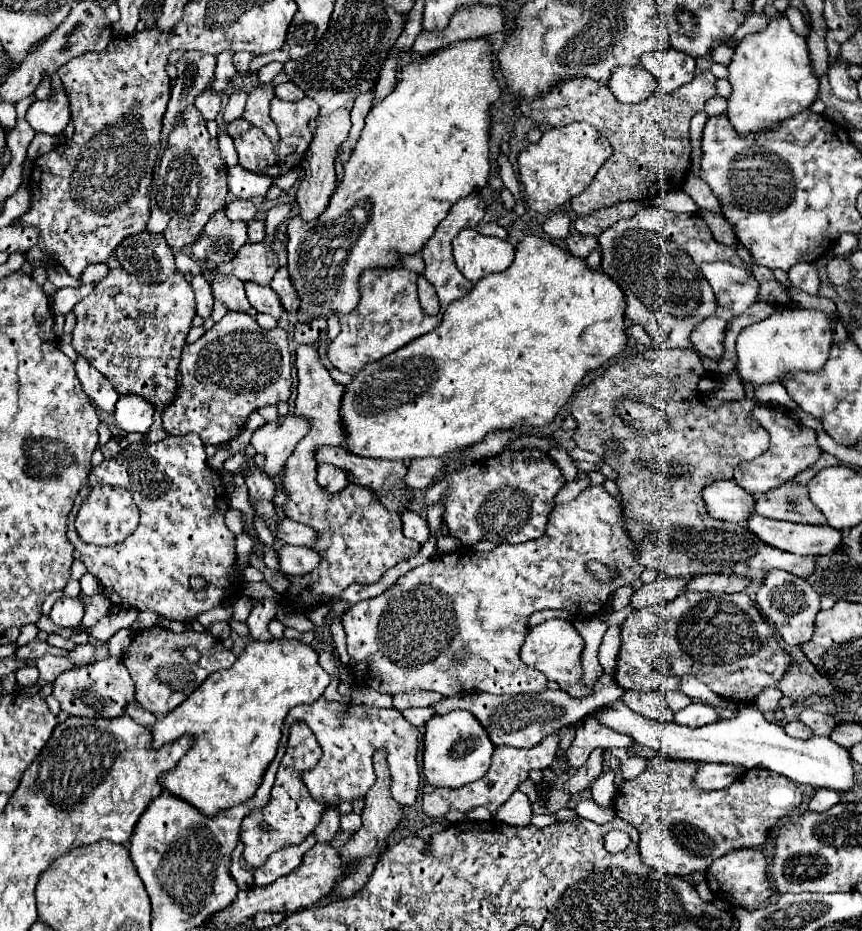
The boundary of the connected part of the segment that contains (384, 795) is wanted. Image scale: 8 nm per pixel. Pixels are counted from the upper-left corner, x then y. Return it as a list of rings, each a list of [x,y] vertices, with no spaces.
[[[383,749],[377,750],[377,753],[373,755],[373,763],[375,763],[377,779],[365,795],[365,807],[363,807],[363,813],[361,813],[361,819],[363,819],[361,829],[357,829],[353,833],[353,837],[341,849],[343,859],[349,863],[349,873],[335,885],[335,891],[333,891],[333,897],[331,897],[333,901],[351,897],[353,893],[357,893],[363,887],[363,883],[367,883],[367,879],[369,879],[369,875],[371,875],[371,871],[373,871],[373,867],[379,859],[379,853],[387,847],[389,833],[397,827],[397,823],[401,819],[401,805],[389,793],[389,767],[387,767],[387,755],[385,755]]]

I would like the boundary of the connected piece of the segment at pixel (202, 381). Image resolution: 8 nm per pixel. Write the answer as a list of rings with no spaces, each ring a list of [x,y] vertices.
[[[229,311],[219,323],[215,323],[209,331],[205,331],[205,335],[195,341],[195,343],[187,343],[185,345],[185,351],[181,355],[181,363],[179,363],[179,371],[183,375],[183,385],[179,387],[179,393],[177,393],[177,399],[173,401],[173,405],[169,405],[169,409],[163,411],[163,427],[169,435],[187,435],[187,433],[199,433],[203,443],[205,445],[221,445],[221,443],[227,443],[231,441],[233,437],[237,437],[241,431],[243,431],[243,425],[247,421],[247,417],[257,411],[259,407],[263,405],[277,405],[279,401],[287,401],[291,397],[291,355],[289,355],[289,345],[287,345],[287,333],[281,329],[281,327],[275,327],[275,329],[261,329],[257,325],[257,321],[251,317],[251,315],[245,315],[245,313],[235,313],[235,311]]]

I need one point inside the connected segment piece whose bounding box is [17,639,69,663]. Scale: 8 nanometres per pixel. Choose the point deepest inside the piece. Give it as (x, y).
(35, 649)

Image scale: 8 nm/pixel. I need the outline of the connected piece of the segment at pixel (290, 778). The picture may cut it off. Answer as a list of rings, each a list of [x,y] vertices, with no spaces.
[[[293,723],[287,751],[279,765],[269,805],[265,805],[261,811],[249,813],[241,823],[241,841],[245,843],[243,857],[251,867],[261,867],[271,853],[285,845],[301,843],[319,825],[325,805],[317,803],[301,783],[301,771],[315,767],[317,759],[321,759],[321,747],[313,731],[303,723]]]

